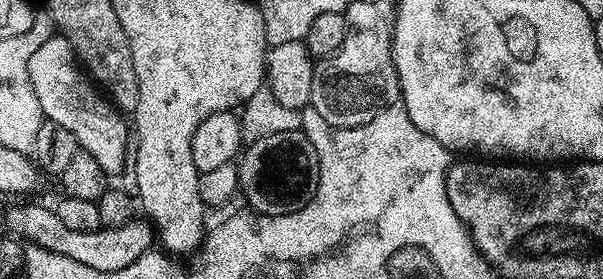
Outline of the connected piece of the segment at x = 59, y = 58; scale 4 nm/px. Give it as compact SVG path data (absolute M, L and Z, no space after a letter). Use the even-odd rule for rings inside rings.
M52 36L41 44L41 48L37 48L37 52L33 52L29 60L29 80L33 84L33 92L37 92L44 119L69 128L79 148L89 152L89 156L101 164L104 174L114 176L126 166L128 169L128 119L96 89L91 78L81 69L67 38Z

